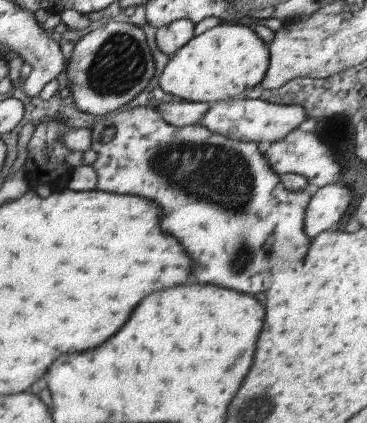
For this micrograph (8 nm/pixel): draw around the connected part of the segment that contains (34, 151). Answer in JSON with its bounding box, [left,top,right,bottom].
[23,118,72,191]

